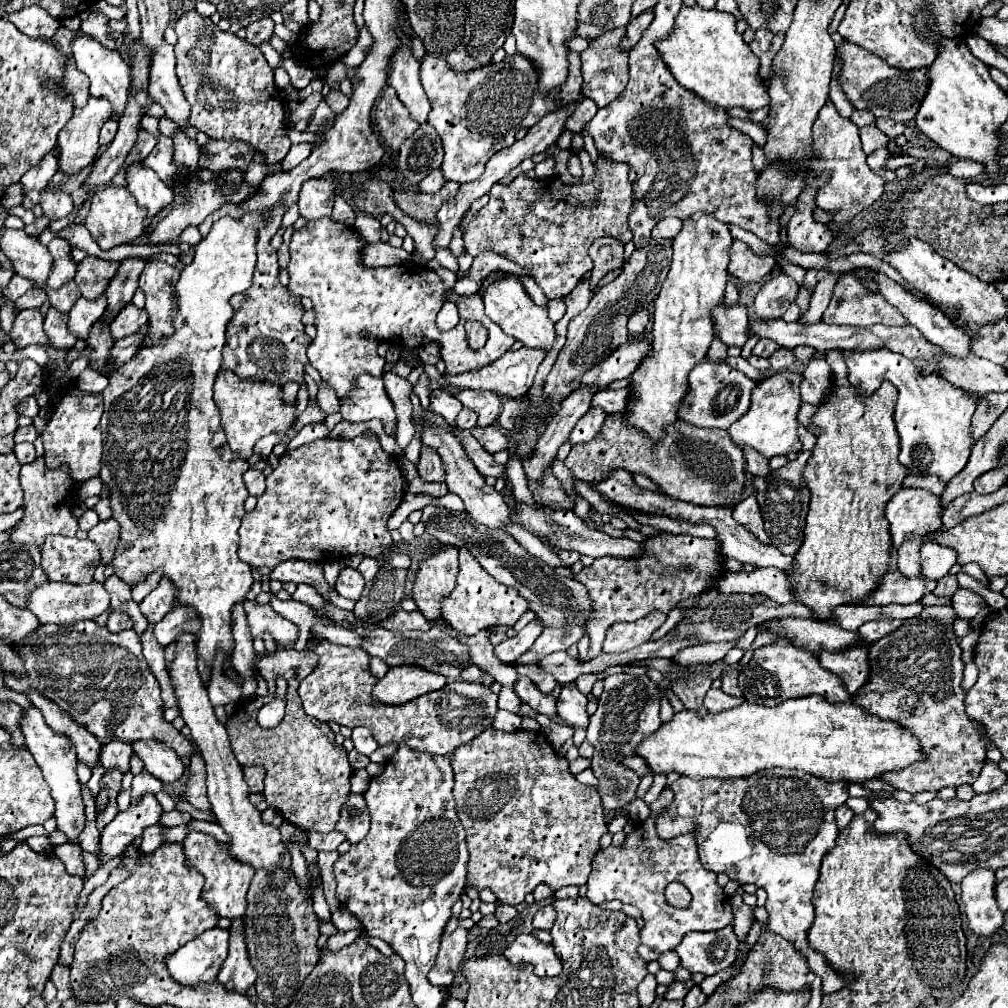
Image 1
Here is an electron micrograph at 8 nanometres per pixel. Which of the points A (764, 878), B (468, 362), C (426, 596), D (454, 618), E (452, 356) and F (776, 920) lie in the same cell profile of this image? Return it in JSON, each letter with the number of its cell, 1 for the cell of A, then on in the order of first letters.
{"A":1,"B":2,"C":3,"D":4,"E":2,"F":1}

